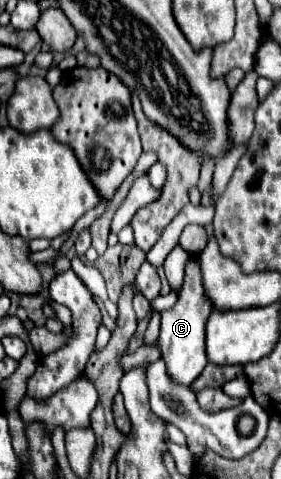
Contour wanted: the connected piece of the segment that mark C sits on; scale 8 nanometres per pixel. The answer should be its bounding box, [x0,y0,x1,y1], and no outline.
[157,256,213,384]

